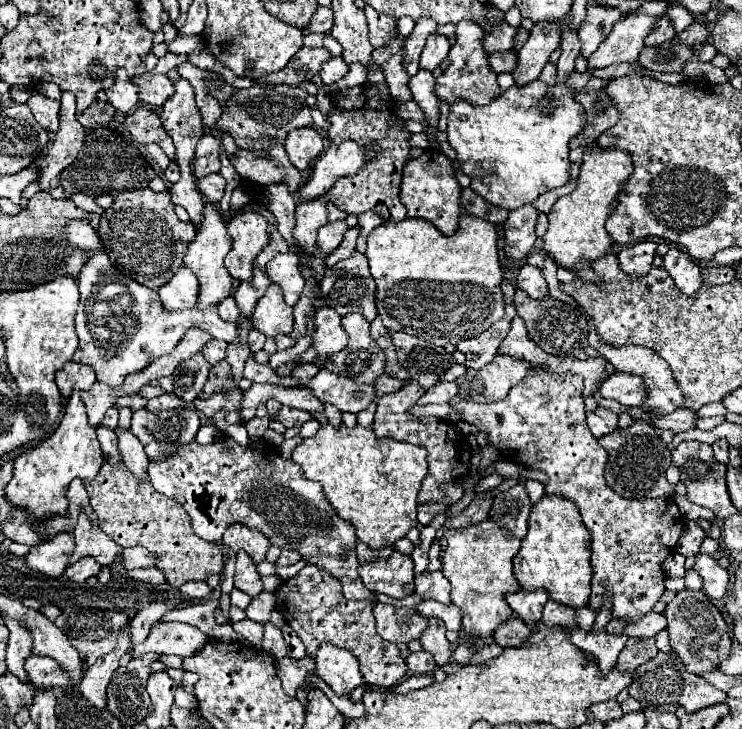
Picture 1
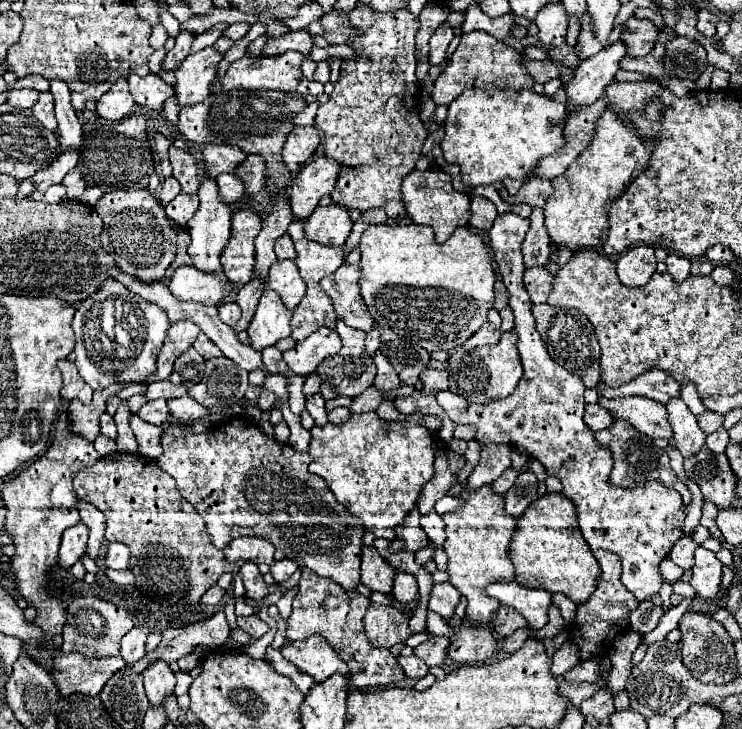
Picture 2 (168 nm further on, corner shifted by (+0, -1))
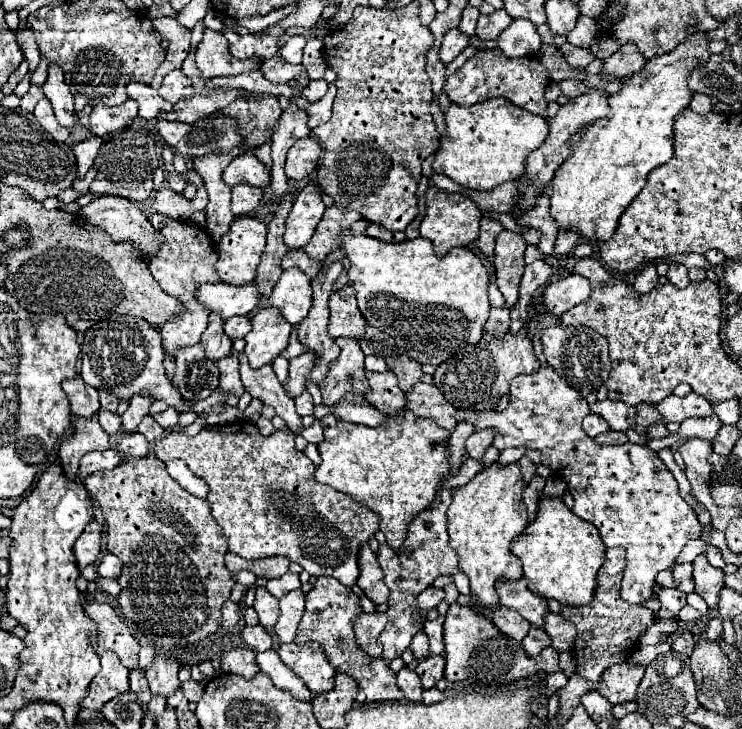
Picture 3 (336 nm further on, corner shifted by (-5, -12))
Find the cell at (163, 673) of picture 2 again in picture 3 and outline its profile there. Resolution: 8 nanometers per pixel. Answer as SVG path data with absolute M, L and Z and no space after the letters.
M149 454L145 458L127 458L109 472L89 474L85 478L85 488L103 512L107 550L123 560L123 572L119 576L119 606L131 622L135 622L145 634L153 636L151 640L155 642L157 658L169 656L169 666L155 668L155 682L149 684L153 696L167 698L175 694L181 684L177 680L177 672L181 668L181 662L177 660L177 650L217 632L221 622L221 604L229 600L231 588L235 586L235 578L223 562L227 540L223 538L219 526L211 516L209 502L203 498L195 498L193 494L183 490L167 474L165 464L155 454Z

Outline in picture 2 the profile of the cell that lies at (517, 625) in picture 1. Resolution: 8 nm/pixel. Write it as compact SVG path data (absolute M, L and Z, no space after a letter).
M502 605L494 617L494 631L500 635L500 637L508 637L512 635L516 629L520 627L526 627L528 621L512 607L506 607Z

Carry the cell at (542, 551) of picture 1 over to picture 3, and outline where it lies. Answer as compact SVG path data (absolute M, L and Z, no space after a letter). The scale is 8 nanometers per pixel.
M561 498L539 500L537 518L529 522L525 532L511 544L511 552L521 560L523 578L535 594L567 606L587 606L593 600L605 544L597 528L591 522L579 520Z

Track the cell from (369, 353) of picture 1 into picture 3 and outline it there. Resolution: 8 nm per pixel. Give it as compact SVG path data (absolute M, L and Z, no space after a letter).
M335 338L341 354L337 360L329 364L327 376L323 378L321 394L323 404L331 406L335 400L341 400L347 392L355 392L355 396L365 396L369 392L369 382L363 368L363 350L355 338Z

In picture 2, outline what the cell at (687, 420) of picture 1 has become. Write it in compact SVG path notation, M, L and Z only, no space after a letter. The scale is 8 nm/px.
M600 397L598 403L606 411L610 411L614 419L628 421L632 427L636 427L640 433L646 433L648 437L670 439L674 435L666 417L666 407L646 397L618 397L618 399Z

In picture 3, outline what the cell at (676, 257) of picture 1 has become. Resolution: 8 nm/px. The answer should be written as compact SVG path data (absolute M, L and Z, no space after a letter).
M671 262L669 264L669 272L667 272L667 278L671 284L675 284L677 288L685 288L691 280L687 276L687 268L683 264L677 264L677 262Z

